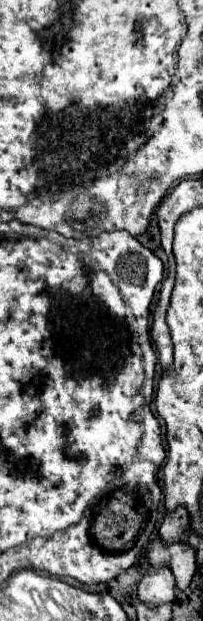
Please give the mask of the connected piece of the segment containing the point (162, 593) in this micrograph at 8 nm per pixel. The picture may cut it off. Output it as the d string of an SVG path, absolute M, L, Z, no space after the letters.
M149 567L149 573L139 583L137 595L141 601L147 601L147 605L163 605L175 601L175 579L169 567L155 569Z

